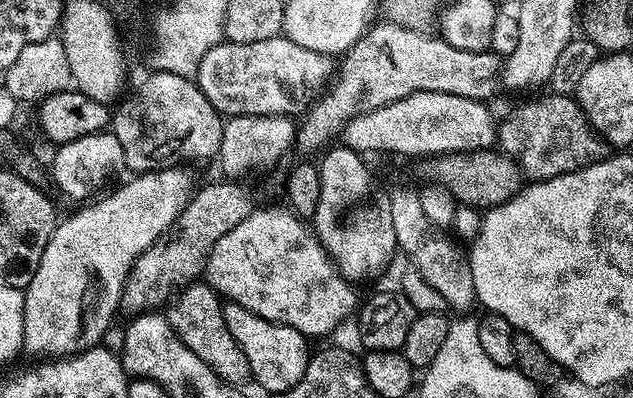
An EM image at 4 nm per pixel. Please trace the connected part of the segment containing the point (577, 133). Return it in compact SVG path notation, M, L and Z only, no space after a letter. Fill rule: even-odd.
M547 95L541 100L518 105L504 121L499 121L499 151L506 153L532 182L577 172L609 159L609 145L592 131L580 103L572 96Z

